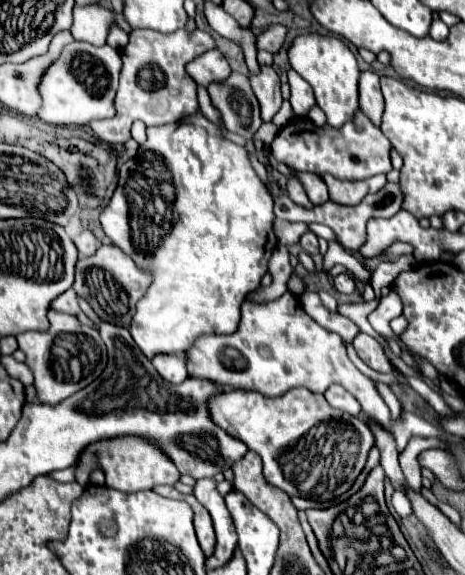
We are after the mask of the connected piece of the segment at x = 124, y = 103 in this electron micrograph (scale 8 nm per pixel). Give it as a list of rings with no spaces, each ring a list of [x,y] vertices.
[[[133,29],[129,33],[129,45],[123,49],[123,69],[121,69],[121,79],[119,79],[119,89],[115,97],[115,117],[111,119],[101,119],[101,121],[91,121],[89,127],[93,133],[109,143],[125,143],[129,139],[129,129],[133,121],[143,121],[147,127],[151,125],[165,125],[165,123],[175,123],[181,121],[183,117],[193,115],[199,105],[197,105],[197,85],[195,81],[187,75],[185,65],[215,47],[215,41],[211,39],[209,33],[205,31],[195,31],[195,33],[185,33],[185,29],[179,29],[175,33],[159,33],[159,31],[149,31],[149,29]]]

